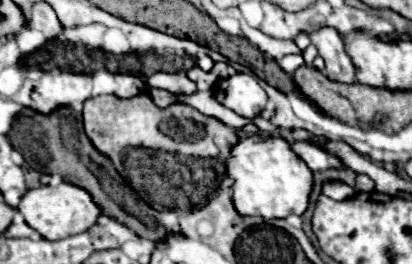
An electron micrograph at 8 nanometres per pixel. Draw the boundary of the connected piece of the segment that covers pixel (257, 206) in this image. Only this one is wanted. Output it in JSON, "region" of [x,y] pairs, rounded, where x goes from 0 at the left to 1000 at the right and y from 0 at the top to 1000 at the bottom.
{"region":[[[641,511],[592,519],[553,572],[553,678],[563,678],[563,761],[583,814],[631,814],[641,830],[699,822],[704,807],[733,814],[748,784],[757,723],[757,648],[704,564],[699,534],[650,527]]]}

